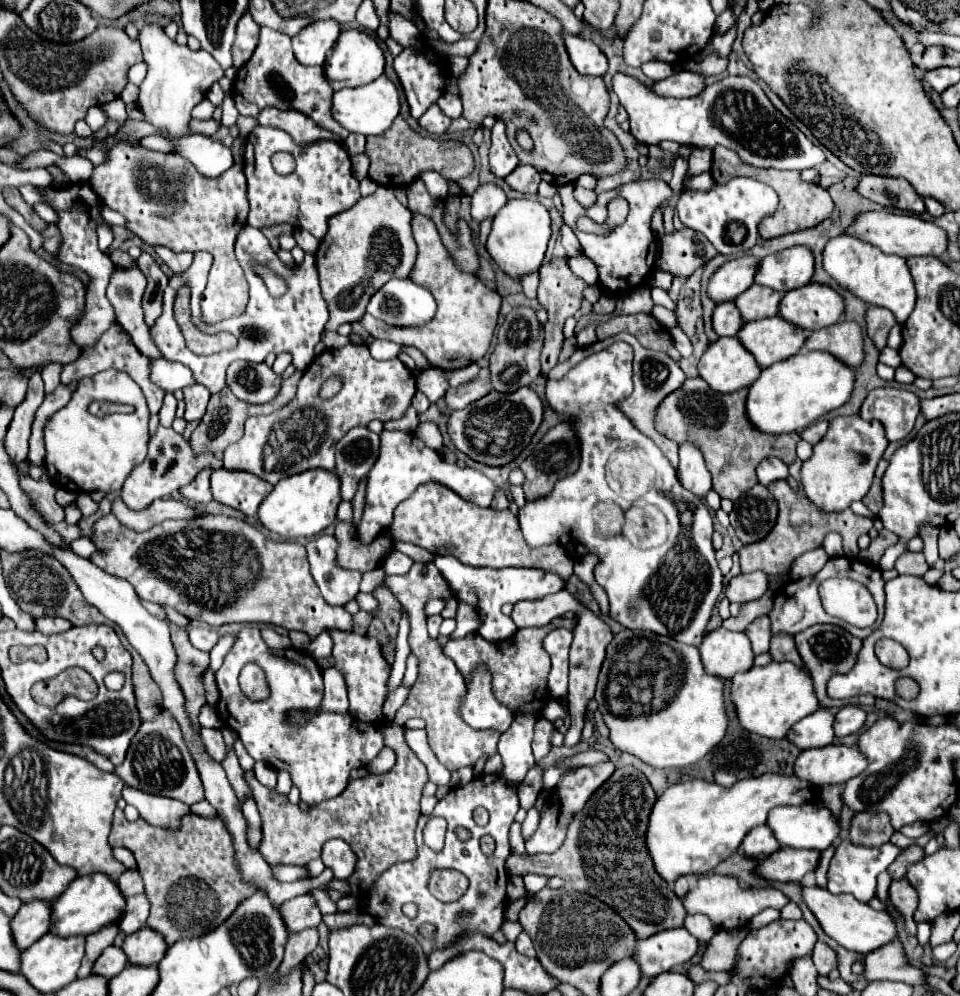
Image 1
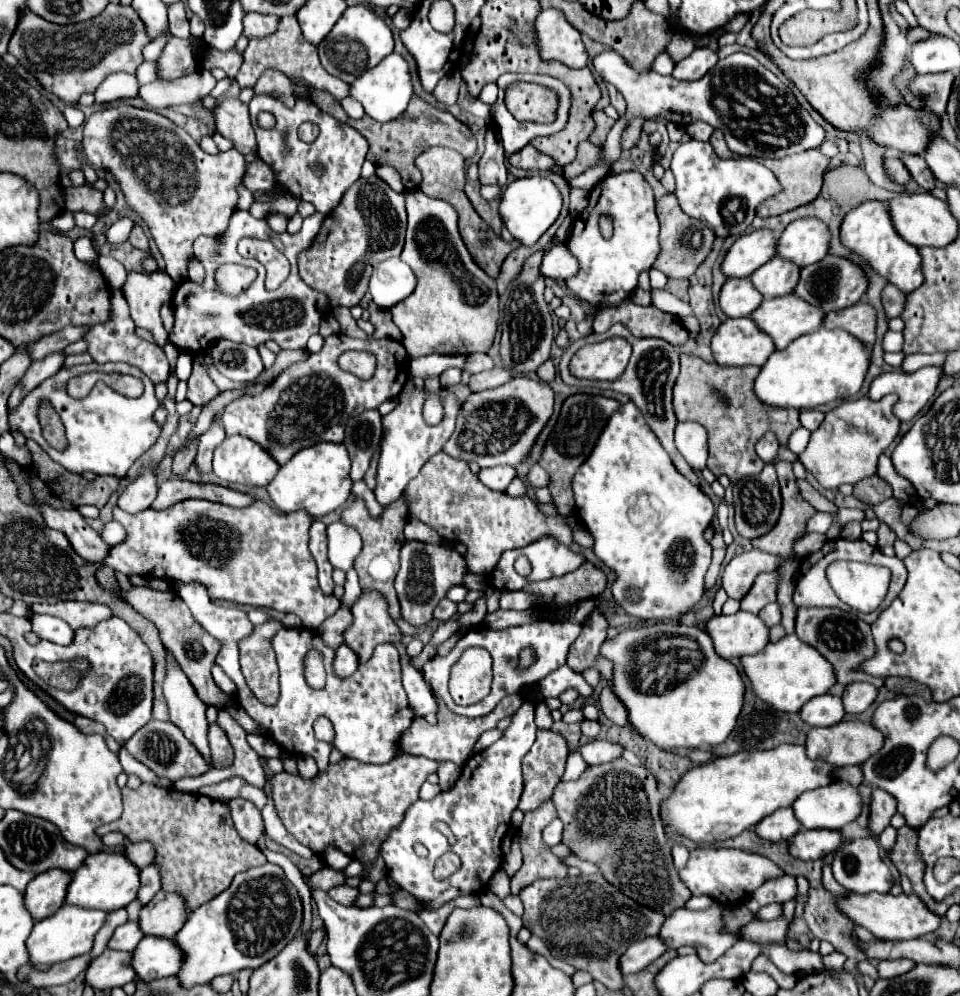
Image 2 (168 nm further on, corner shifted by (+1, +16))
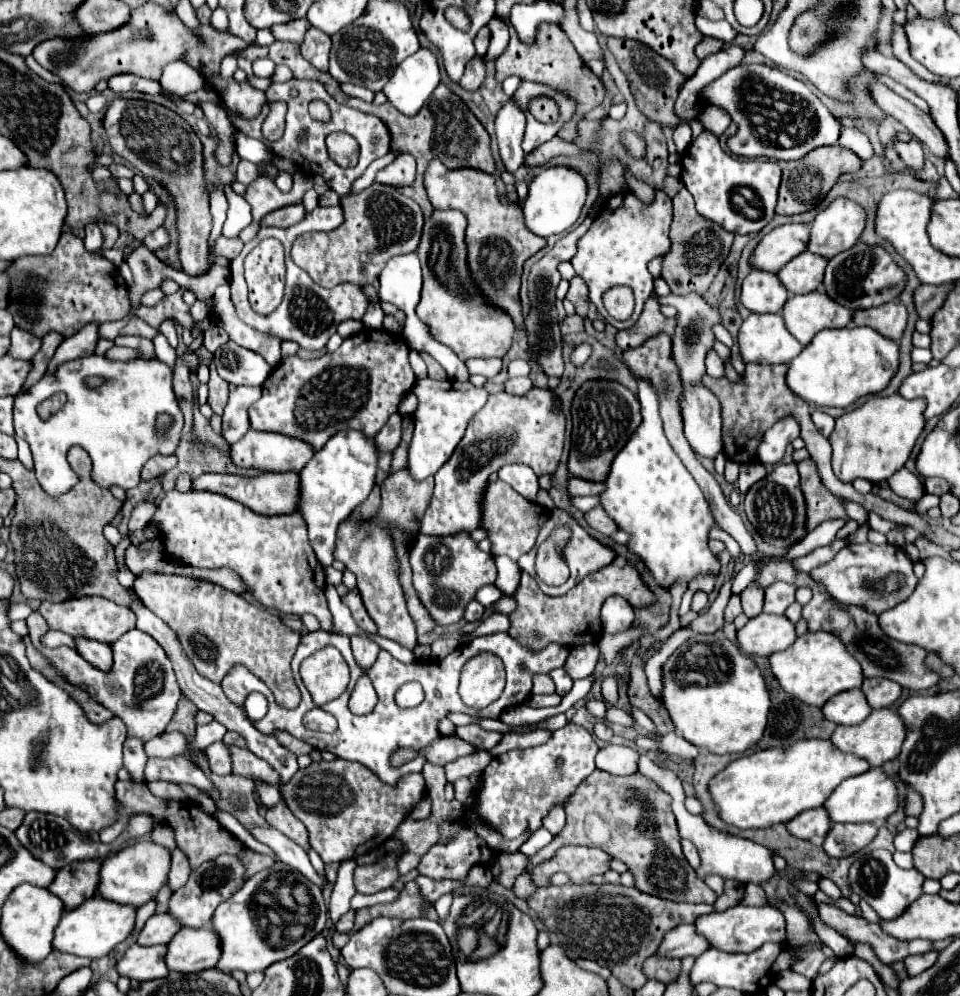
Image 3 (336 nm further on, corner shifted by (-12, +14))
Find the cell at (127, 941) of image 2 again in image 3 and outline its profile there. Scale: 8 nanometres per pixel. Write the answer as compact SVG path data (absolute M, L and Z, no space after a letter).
M168 912L164 914L154 914L146 926L140 932L138 944L142 946L154 946L154 944L168 944L178 932L182 924Z

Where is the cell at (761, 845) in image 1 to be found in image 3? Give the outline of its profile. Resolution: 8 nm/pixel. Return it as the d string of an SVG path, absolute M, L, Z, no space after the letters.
M814 808L814 810L806 810L806 814L798 814L798 818L794 818L794 822L788 822L786 826L796 838L812 840L816 836L824 838L832 828L832 820L826 808Z

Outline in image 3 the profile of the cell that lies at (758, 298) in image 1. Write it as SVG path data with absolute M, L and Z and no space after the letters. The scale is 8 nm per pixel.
M806 250L798 254L790 264L786 264L778 272L778 276L786 286L786 290L790 290L790 294L806 294L822 286L826 264L828 264L828 258L822 258Z

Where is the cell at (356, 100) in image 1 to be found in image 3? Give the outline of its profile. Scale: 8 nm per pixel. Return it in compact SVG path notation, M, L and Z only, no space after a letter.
M420 48L408 56L384 86L388 100L406 116L418 114L434 88L440 84L440 66L432 50Z

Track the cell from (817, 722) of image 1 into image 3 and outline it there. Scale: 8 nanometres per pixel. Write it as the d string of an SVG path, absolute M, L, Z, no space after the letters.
M860 688L836 694L834 698L830 698L830 702L826 702L822 706L822 712L826 714L826 718L830 718L836 724L842 726L854 726L860 724L868 718L868 714L872 712L872 708L866 702L866 696L862 694Z

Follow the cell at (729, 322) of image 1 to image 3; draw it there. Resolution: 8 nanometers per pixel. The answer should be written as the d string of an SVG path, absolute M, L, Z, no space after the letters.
M754 268L742 282L742 298L740 300L752 312L758 312L758 314L778 314L782 310L782 306L786 304L786 300L788 300L788 290L778 280L778 274Z

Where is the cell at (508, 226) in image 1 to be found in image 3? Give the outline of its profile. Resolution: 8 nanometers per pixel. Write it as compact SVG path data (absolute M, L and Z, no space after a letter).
M552 166L544 168L528 186L528 198L524 204L524 218L526 226L542 238L548 238L552 234L562 234L568 230L580 216L582 206L586 202L586 180L580 172L568 166Z

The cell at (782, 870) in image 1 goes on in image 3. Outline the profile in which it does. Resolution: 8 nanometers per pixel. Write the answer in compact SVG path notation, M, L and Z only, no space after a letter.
M860 822L860 824L834 824L832 830L826 834L824 850L832 858L844 858L852 856L854 852L868 846L878 834L878 826L872 822Z

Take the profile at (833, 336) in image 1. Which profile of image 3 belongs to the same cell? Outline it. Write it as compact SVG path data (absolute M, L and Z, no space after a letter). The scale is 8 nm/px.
M888 302L878 308L868 308L868 310L858 310L854 312L852 324L856 326L870 326L878 330L882 336L900 340L902 332L908 322L908 312L906 306L900 302Z

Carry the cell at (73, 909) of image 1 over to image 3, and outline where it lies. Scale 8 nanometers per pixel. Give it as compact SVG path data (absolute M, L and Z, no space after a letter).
M140 840L104 858L98 892L114 902L142 906L148 900L152 900L158 894L158 890L168 882L168 872L170 872L170 850L166 850L160 844L154 844L152 840Z

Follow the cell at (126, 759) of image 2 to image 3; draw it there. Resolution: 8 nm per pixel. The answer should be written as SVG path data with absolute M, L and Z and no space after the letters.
M128 738L124 742L124 768L130 774L130 780L134 784L146 784L144 768L146 768L146 752L144 742L140 738Z

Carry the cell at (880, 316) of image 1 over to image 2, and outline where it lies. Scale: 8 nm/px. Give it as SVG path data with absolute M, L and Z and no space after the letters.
M887 284L881 292L881 302L883 302L883 310L887 318L895 318L903 312L905 306L905 294L897 288L893 288L891 284Z

